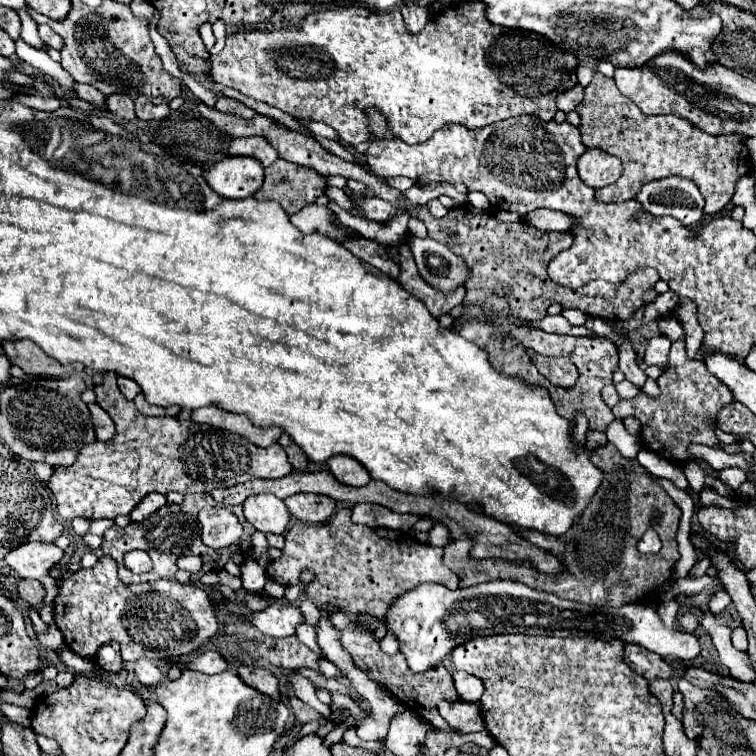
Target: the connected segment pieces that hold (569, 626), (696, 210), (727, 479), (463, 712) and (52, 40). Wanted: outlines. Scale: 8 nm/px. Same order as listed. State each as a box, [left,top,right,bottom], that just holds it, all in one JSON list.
[[384,579,700,671],[634,177,704,227],[718,467,746,489],[442,701,484,733],[38,25,62,51]]

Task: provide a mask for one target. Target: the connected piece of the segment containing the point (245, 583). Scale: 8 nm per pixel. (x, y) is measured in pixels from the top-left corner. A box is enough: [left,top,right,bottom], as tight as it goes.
[240,559,268,593]

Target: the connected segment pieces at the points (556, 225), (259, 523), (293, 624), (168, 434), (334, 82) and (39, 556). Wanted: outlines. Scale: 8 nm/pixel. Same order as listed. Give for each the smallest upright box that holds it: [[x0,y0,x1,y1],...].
[[526,209,578,231],[244,495,292,533],[250,601,306,637],[48,373,292,521],[210,3,578,145],[4,543,64,611]]

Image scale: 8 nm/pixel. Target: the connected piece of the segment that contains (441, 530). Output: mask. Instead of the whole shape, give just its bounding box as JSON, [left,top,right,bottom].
[430,523,450,547]

